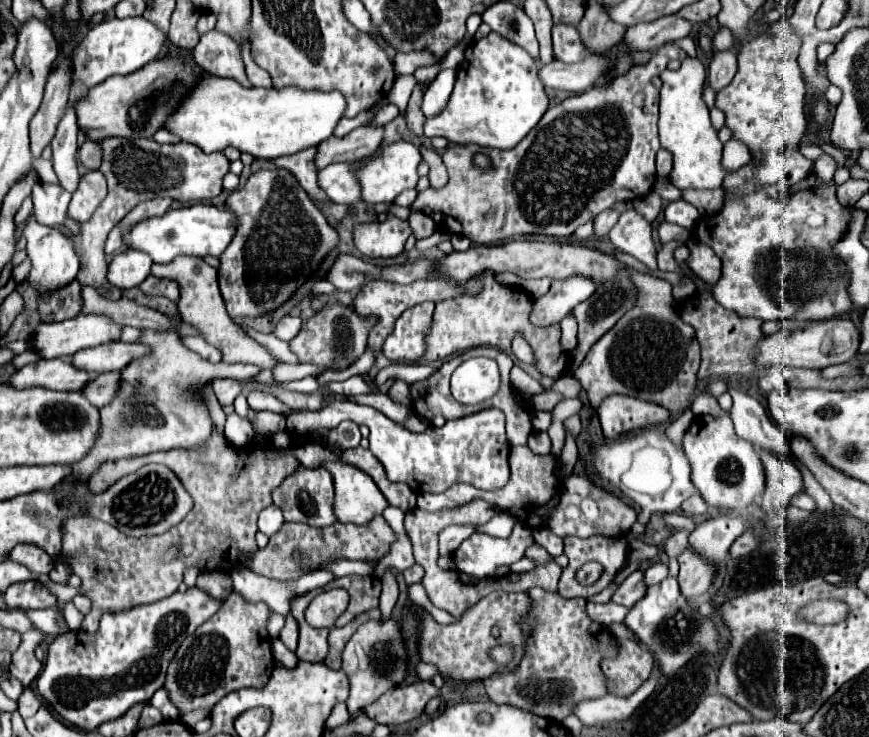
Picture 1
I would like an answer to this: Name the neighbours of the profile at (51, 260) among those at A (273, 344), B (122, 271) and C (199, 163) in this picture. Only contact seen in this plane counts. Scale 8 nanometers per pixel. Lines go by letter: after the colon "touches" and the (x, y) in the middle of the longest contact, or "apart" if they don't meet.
A: apart
B: apart
C: touches (73, 247)

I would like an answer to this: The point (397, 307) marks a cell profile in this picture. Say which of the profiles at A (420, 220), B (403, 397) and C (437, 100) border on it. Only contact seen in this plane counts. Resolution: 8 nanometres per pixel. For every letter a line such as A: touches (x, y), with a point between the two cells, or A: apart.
A: apart
B: apart
C: apart

